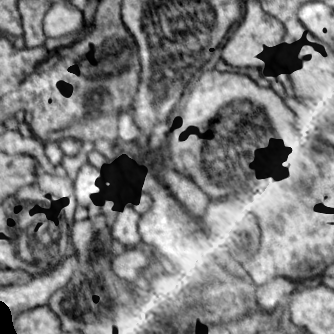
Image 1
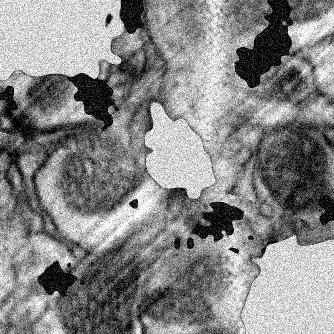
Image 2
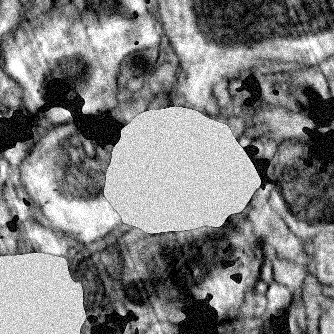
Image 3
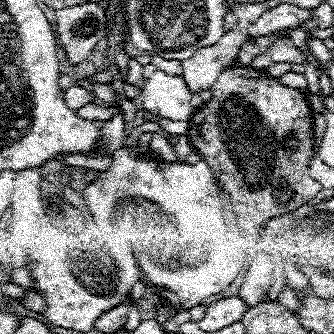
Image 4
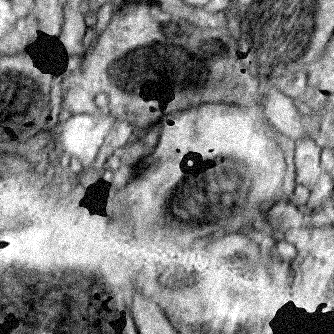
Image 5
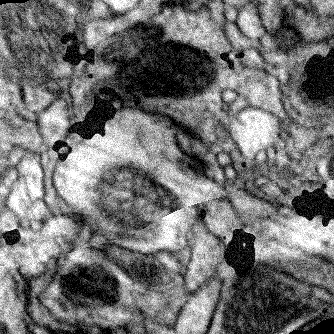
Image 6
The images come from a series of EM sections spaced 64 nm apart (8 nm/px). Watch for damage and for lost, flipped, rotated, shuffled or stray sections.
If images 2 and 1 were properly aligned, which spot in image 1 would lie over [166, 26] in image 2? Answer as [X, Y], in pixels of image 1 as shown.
[231, 294]

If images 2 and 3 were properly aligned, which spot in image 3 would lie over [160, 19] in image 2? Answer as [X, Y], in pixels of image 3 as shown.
[173, 12]

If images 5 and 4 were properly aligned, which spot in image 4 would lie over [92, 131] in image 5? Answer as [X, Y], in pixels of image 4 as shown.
[170, 97]

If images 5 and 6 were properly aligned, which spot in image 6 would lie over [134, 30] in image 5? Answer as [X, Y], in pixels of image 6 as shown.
[189, 30]

